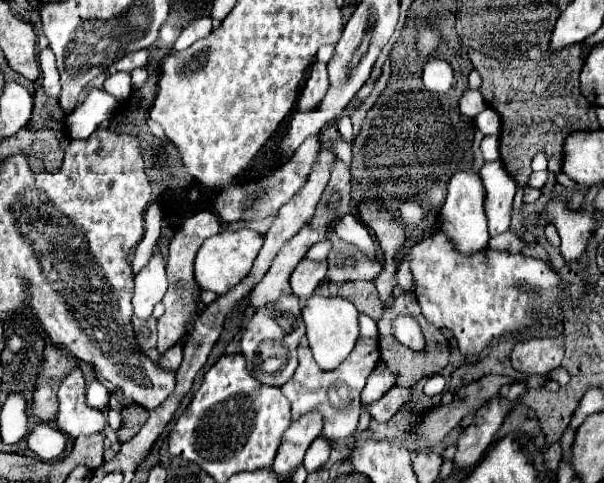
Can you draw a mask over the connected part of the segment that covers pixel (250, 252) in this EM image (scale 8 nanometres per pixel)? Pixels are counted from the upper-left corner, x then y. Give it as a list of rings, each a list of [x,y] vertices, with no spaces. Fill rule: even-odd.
[[[224,229],[222,233],[208,237],[198,249],[196,259],[194,259],[196,283],[200,285],[200,289],[210,289],[216,295],[228,293],[234,285],[238,285],[250,273],[250,267],[260,247],[262,247],[262,235],[252,229],[238,229],[238,231]]]

